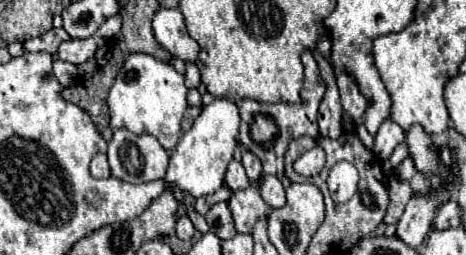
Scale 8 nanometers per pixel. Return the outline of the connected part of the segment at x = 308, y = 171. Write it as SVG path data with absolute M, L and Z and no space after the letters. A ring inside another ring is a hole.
M317 146L311 152L305 152L297 162L295 162L295 170L303 176L317 176L321 172L325 164L325 152Z

